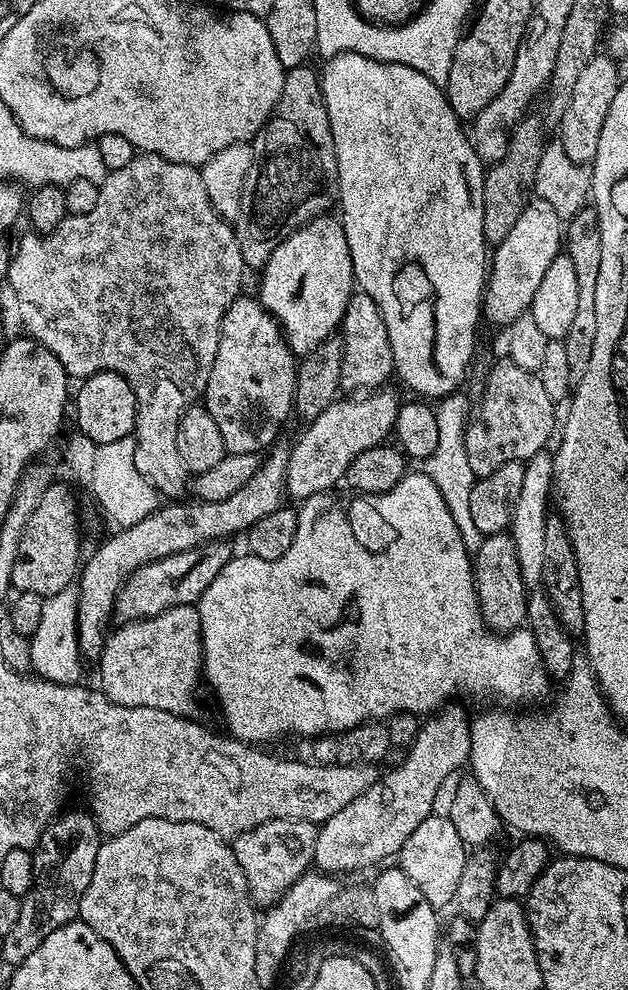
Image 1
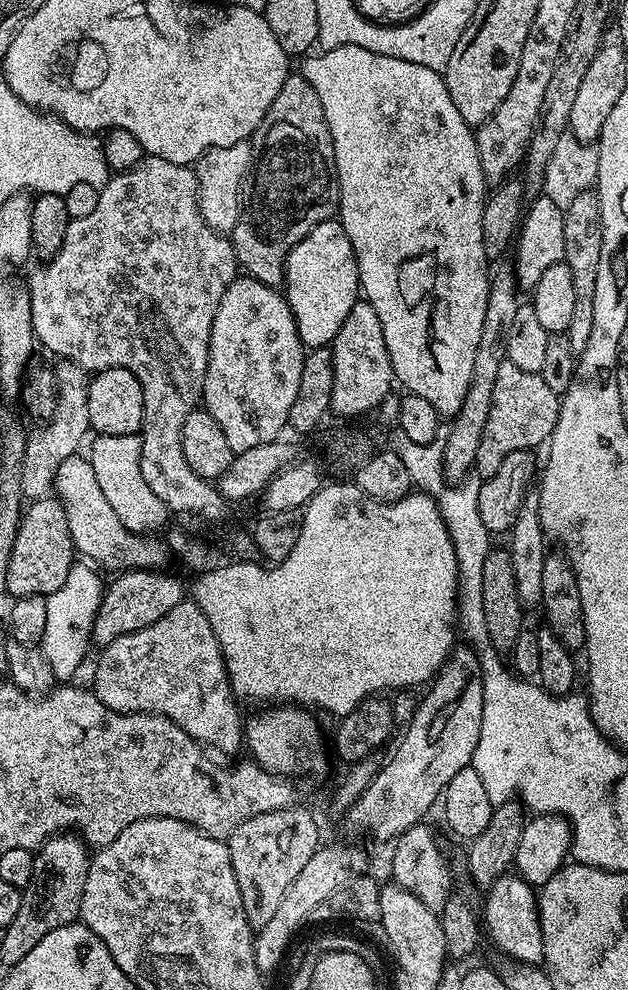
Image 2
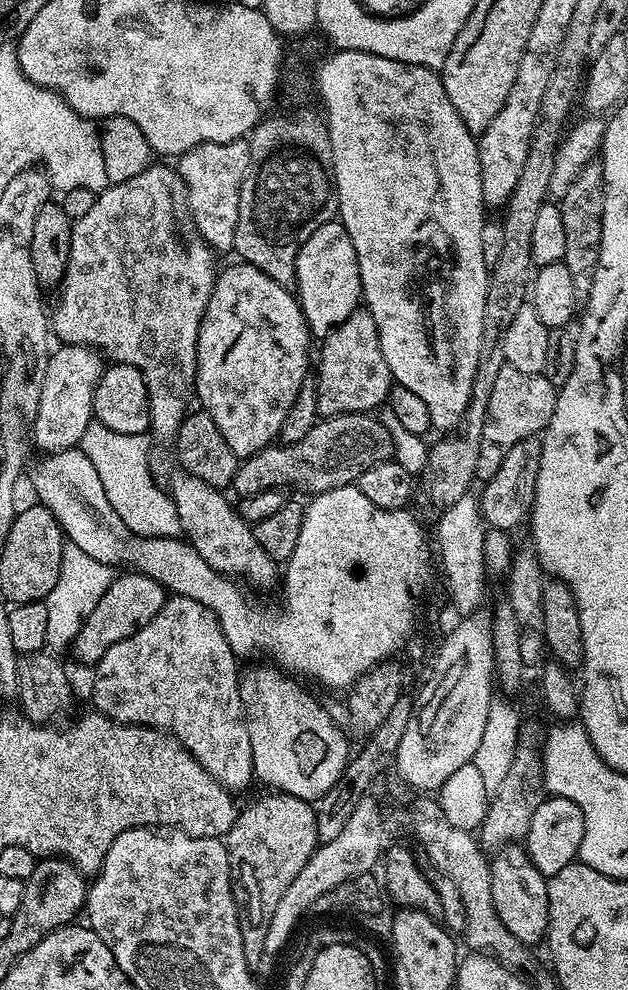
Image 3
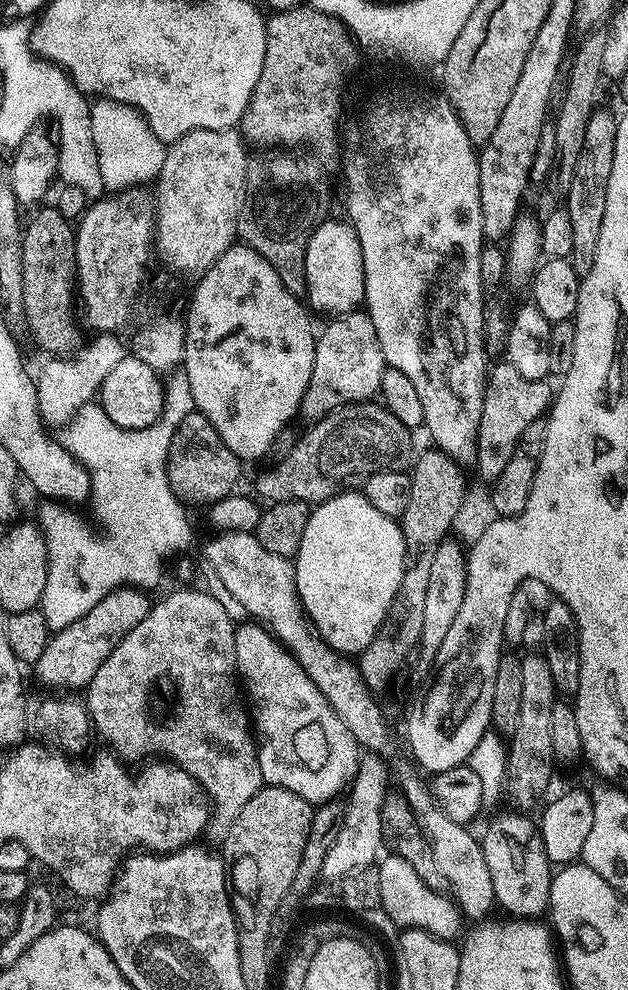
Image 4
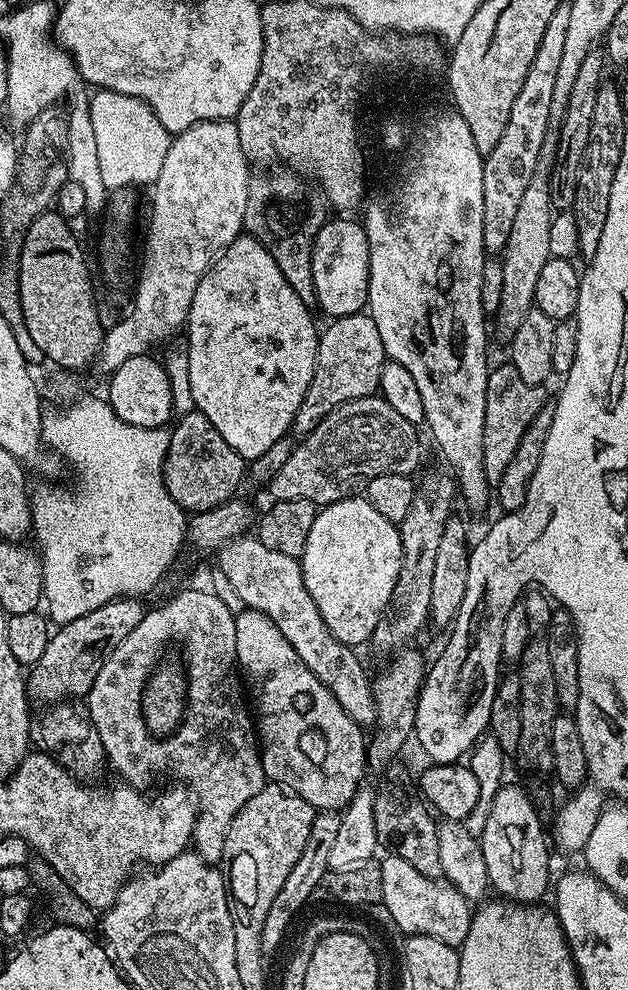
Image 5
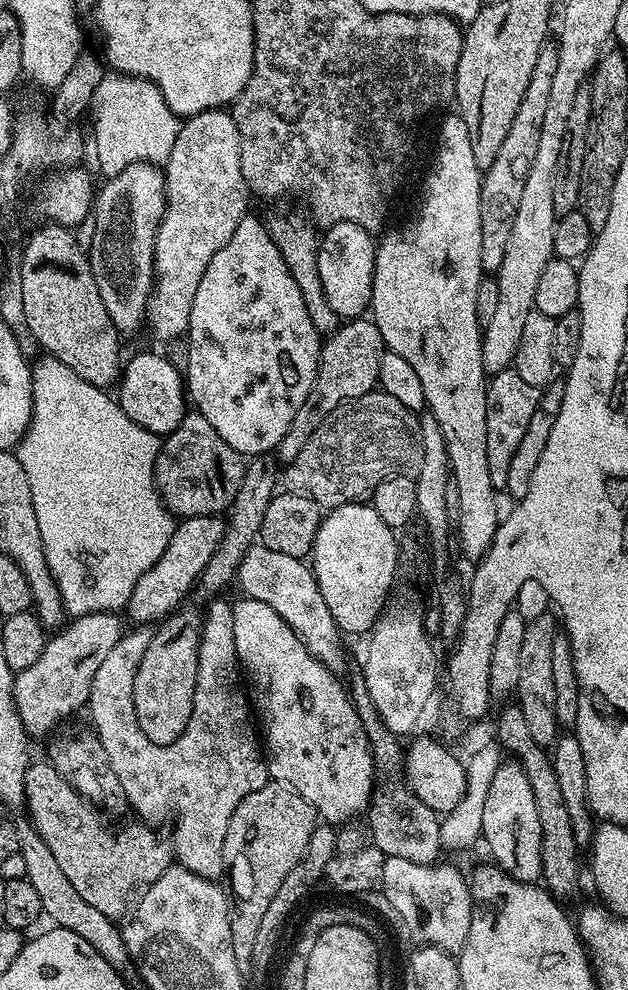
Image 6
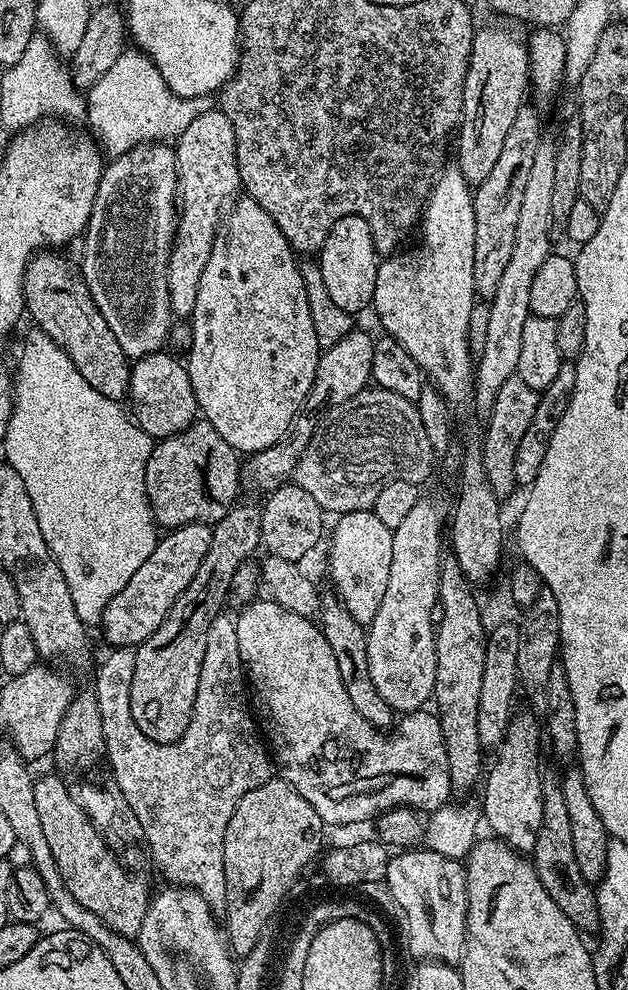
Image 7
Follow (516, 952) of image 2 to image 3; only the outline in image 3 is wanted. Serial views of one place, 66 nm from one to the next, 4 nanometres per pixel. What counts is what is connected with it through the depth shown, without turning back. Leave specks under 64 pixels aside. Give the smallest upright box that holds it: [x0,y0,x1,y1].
[490,843,548,946]

